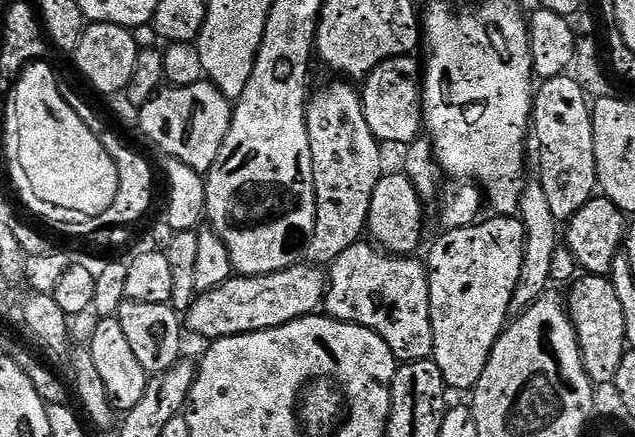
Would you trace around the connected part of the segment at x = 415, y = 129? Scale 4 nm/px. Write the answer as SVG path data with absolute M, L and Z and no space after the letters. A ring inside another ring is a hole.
M407 57L386 59L362 80L363 112L370 131L374 133L380 144L409 145L417 138L420 134L419 122L423 119L422 113L419 112L419 95L421 96L421 91L416 80L415 83L411 80L411 63Z

